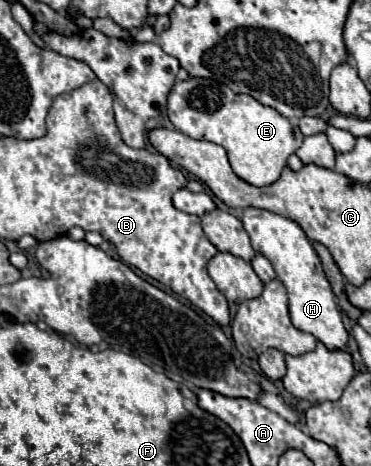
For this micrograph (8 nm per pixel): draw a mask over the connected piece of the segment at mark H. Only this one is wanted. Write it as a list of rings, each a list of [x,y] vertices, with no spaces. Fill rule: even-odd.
[[[247,207],[243,209],[243,227],[251,237],[251,245],[255,253],[261,253],[267,257],[277,273],[277,279],[285,285],[287,295],[289,295],[289,315],[293,325],[299,331],[311,333],[317,337],[327,349],[345,349],[347,347],[347,331],[341,321],[339,307],[335,303],[335,295],[331,291],[331,285],[323,273],[321,261],[307,239],[305,231],[291,219],[285,219],[277,213],[257,209],[257,207]]]

